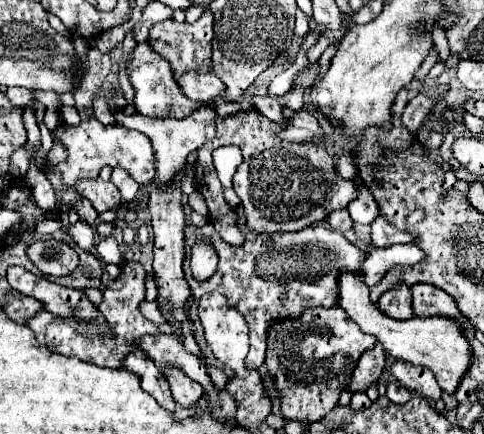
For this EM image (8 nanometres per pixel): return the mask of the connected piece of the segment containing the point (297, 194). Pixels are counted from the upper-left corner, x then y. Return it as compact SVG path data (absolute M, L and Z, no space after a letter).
M242 111L236 115L216 119L216 139L198 149L194 177L196 189L206 199L210 223L214 225L218 235L230 245L242 245L245 237L236 228L236 214L224 199L220 181L216 177L216 169L212 165L212 151L222 145L236 145L242 149L244 161L235 173L233 187L246 213L246 227L256 233L276 235L284 231L300 231L304 227L312 227L320 223L330 211L346 209L346 205L358 195L356 185L352 181L342 179L336 173L334 161L330 159L324 147L314 143L282 141L280 137L276 137L276 129L280 129L280 125L270 121L260 111Z

